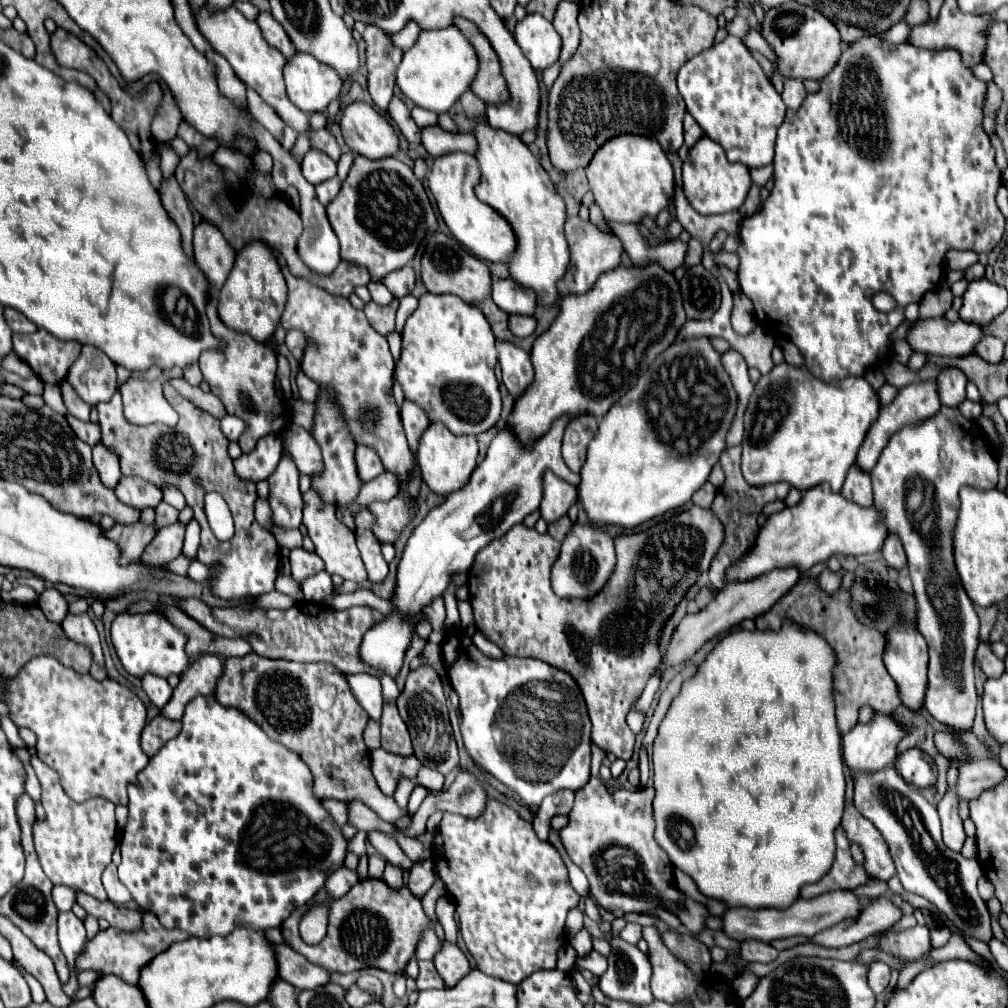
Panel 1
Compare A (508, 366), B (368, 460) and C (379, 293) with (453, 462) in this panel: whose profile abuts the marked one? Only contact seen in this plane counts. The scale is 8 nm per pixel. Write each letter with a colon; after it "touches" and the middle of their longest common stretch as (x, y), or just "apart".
A: apart
B: apart
C: apart

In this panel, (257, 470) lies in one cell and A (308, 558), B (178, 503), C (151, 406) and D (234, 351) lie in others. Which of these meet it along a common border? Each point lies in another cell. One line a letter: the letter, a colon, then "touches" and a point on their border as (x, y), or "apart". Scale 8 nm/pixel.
A: apart
B: apart
C: apart
D: touches (258, 442)

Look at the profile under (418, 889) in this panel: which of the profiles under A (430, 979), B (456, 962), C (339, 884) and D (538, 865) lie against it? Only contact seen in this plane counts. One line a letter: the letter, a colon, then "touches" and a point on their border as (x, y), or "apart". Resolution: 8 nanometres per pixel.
A: apart
B: apart
C: apart
D: touches (434, 867)

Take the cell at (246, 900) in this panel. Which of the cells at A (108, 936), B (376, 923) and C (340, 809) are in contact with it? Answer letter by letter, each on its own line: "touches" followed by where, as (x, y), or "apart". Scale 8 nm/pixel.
A: touches (167, 927)
B: touches (300, 907)
C: touches (330, 814)

